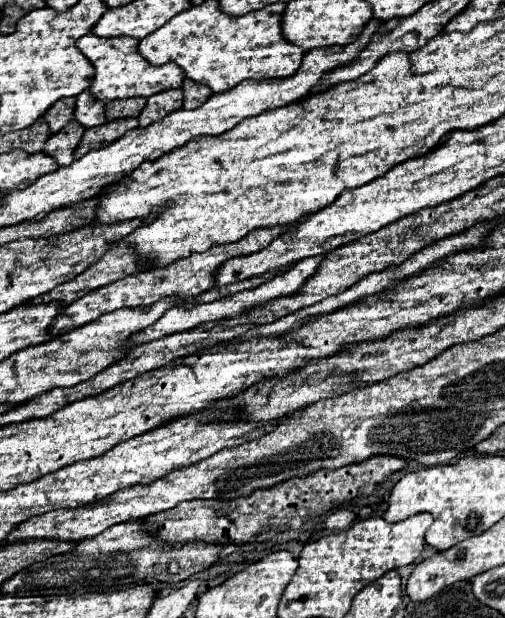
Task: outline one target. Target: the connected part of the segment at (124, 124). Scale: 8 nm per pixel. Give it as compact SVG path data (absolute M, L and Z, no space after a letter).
M116 119L116 123L106 123L100 127L92 127L86 129L80 147L74 151L74 159L80 159L82 155L86 155L92 149L100 149L110 145L112 141L120 139L126 131L138 127L138 119Z

